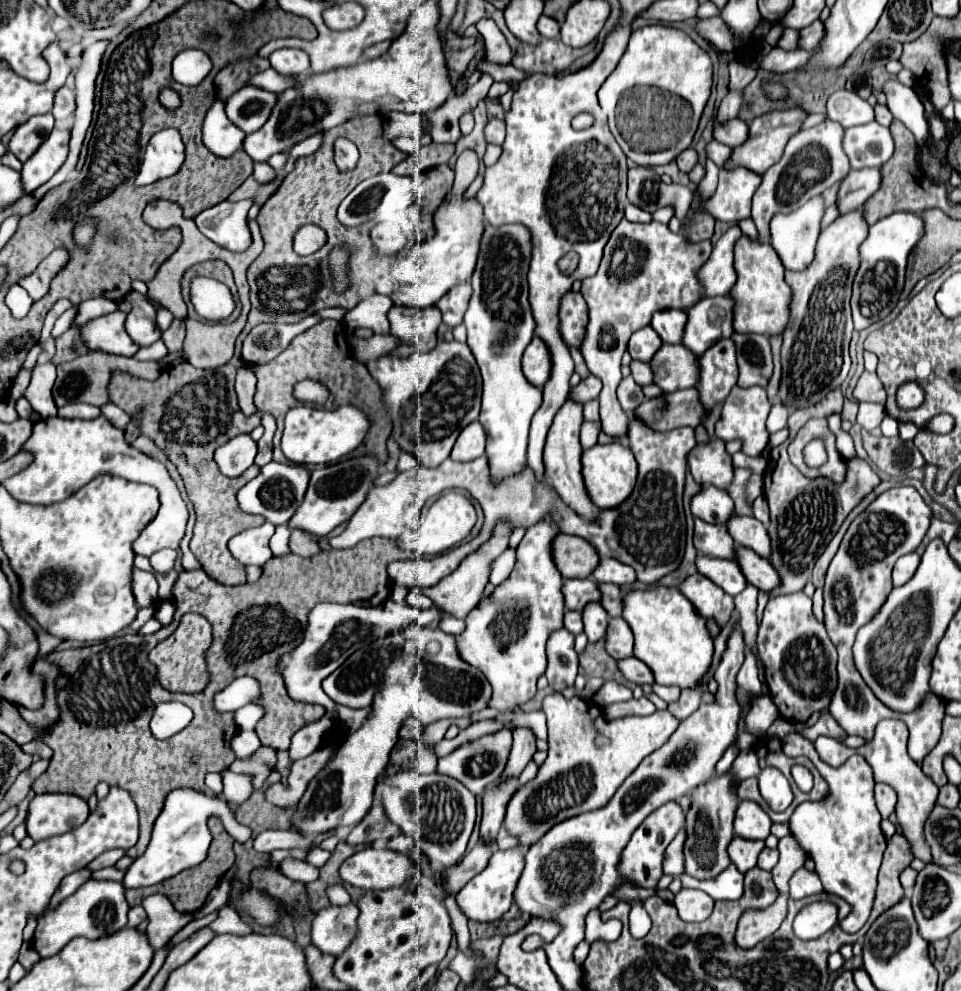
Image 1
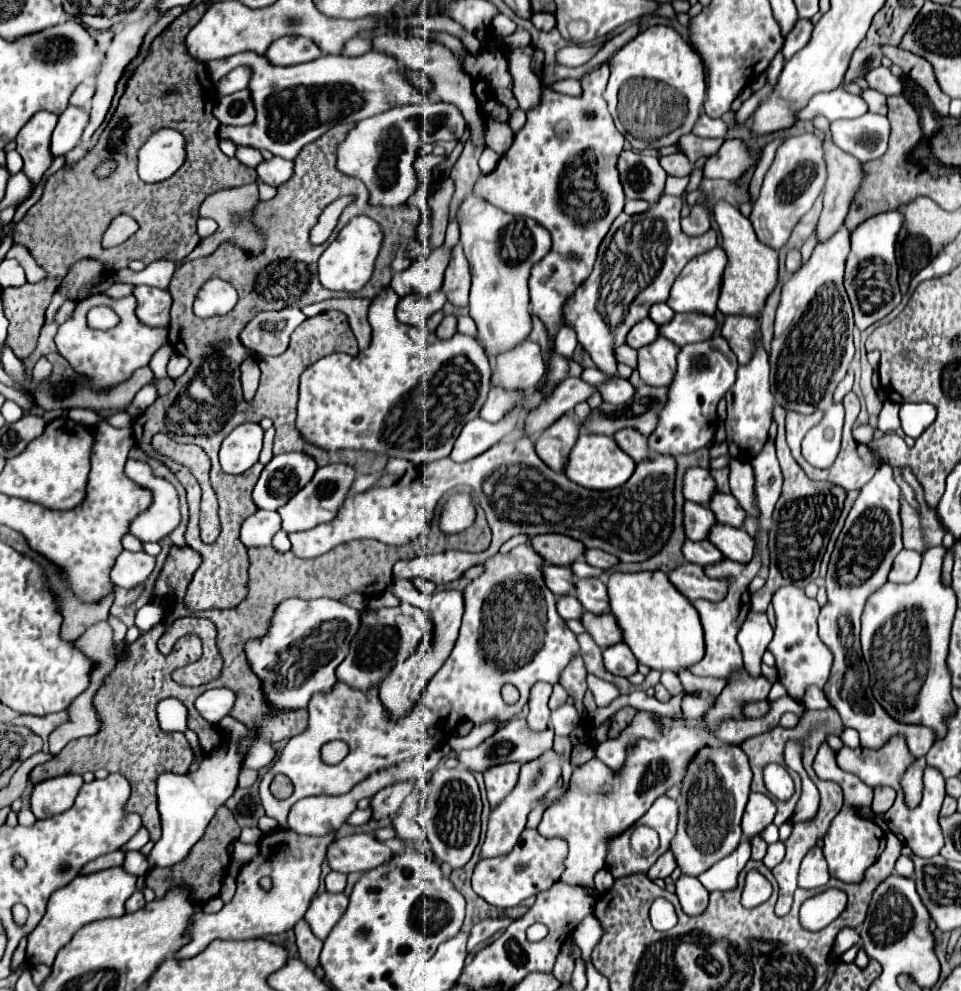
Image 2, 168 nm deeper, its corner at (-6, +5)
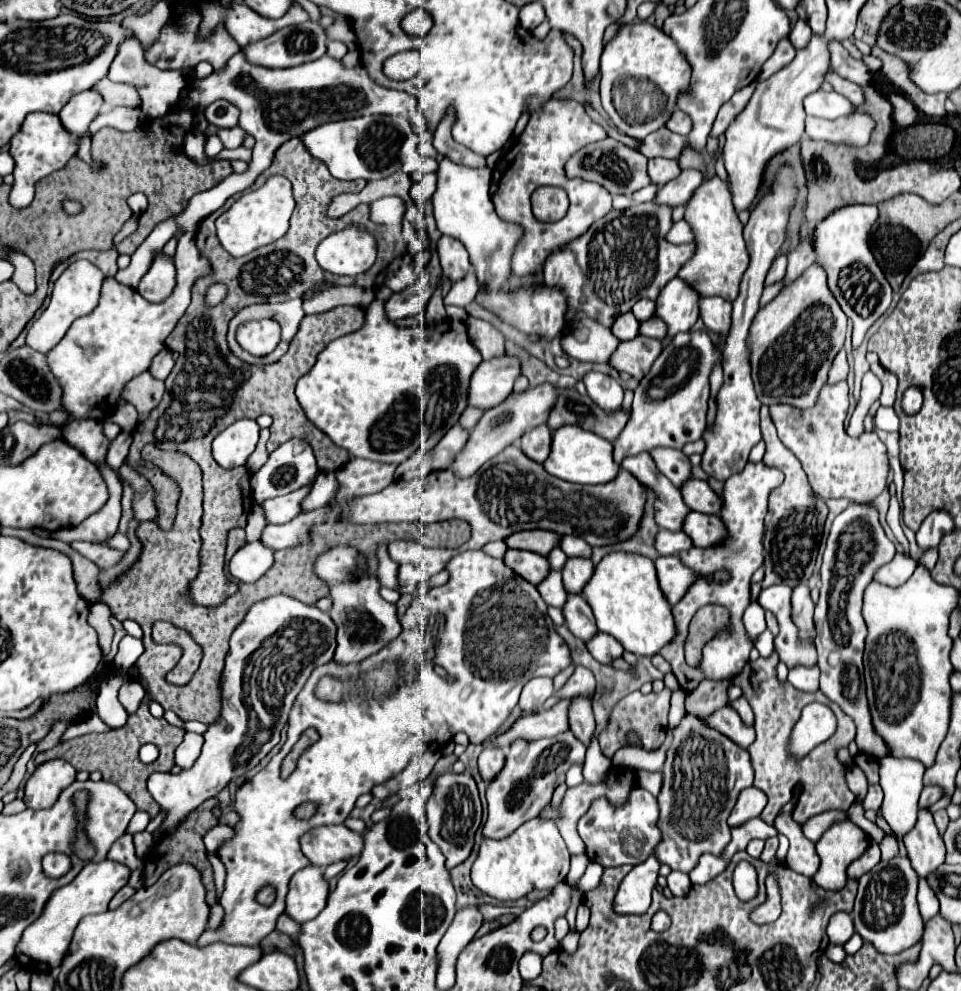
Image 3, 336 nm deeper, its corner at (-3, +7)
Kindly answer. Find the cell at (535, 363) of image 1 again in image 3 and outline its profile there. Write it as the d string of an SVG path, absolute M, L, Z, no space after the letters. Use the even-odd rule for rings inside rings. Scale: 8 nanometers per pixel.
M507 353L483 361L471 377L469 405L483 409L499 405L513 391L513 385L521 373L521 359L511 357Z

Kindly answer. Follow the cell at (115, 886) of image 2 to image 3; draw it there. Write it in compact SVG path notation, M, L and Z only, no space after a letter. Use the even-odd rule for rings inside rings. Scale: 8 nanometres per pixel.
M101 861L101 863L87 863L83 867L83 871L65 887L59 887L57 891L53 891L53 895L49 897L49 903L45 903L45 911L41 913L41 917L37 921L33 921L15 951L15 959L19 963L21 969L27 969L29 973L37 973L37 971L55 971L63 959L63 955L69 949L69 941L73 937L73 931L77 927L77 923L85 917L85 915L93 915L93 913L103 913L109 909L109 901L113 899L113 895L127 885L131 869L115 863L115 861Z

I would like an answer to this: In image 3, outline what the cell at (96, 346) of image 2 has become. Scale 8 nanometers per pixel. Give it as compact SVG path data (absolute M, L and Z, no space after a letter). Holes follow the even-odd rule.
M193 233L179 237L173 261L177 267L177 287L169 299L149 303L135 289L109 277L103 283L97 309L91 315L75 319L65 337L47 353L49 367L63 387L63 409L71 413L71 419L107 419L117 407L121 389L135 375L147 371L153 357L165 349L167 335L191 303L193 283L211 271L209 261L195 247Z

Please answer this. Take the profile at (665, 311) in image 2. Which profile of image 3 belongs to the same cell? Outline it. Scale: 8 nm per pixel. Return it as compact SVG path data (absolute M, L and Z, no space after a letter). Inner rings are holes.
M641 299L635 303L633 307L633 315L639 319L639 321L645 321L645 319L651 319L655 315L655 301L651 299Z

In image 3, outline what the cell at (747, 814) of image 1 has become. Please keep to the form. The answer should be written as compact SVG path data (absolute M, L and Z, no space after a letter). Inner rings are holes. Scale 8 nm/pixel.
M757 787L743 789L733 813L729 815L729 827L739 827L739 825L747 823L749 819L759 817L761 811L765 809L765 805L767 805L767 795L761 789L757 789Z

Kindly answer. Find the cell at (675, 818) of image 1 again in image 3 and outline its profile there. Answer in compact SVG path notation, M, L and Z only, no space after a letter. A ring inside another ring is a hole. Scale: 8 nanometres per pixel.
M633 789L629 801L617 809L613 805L609 805L607 799L597 799L591 805L591 809L581 817L577 831L587 845L587 857L591 861L599 863L601 867L621 867L625 863L639 865L653 853L653 847L657 847L657 843L661 841L661 831L657 827L657 819L659 819L657 799L645 789ZM638 831L645 835L643 851L637 849L637 841L627 841L629 837L638 837Z

